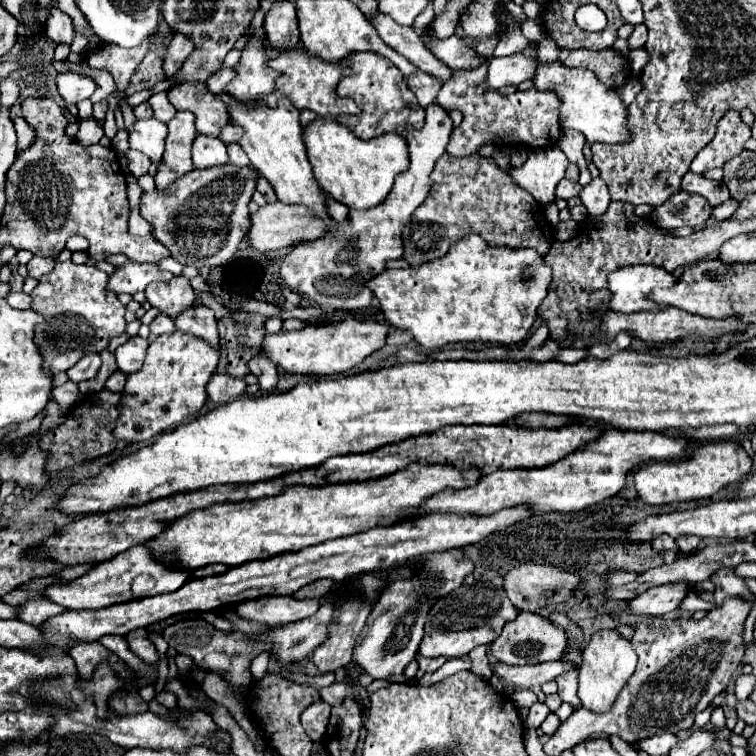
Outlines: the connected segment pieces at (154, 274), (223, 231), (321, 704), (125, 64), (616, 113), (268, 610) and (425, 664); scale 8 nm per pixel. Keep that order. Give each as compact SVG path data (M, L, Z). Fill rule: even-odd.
M126 261L124 265L116 267L108 275L108 291L112 293L138 293L144 291L148 283L152 281L168 281L174 275L160 269L156 263L138 263L138 261Z
M228 163L212 169L192 169L184 177L176 179L164 191L152 189L148 193L142 193L140 215L152 225L152 235L156 237L156 241L168 247L176 261L180 261L182 265L192 265L196 269L216 267L216 265L228 263L232 255L238 251L244 237L248 235L248 225L250 225L248 203L254 191L256 191L256 173L252 171L252 167L238 169Z
M316 701L302 713L302 727L306 735L312 741L320 741L326 733L328 727L328 717L330 717L330 705L326 701Z
M142 41L140 47L132 47L132 49L122 49L118 45L108 45L108 43L100 43L96 49L86 53L84 63L94 67L94 69L104 69L108 71L120 93L126 91L126 85L132 77L132 73L136 71L136 67L140 65L142 57L148 51L148 41Z
M560 61L556 63L538 63L538 71L534 75L534 87L540 91L554 91L562 99L562 127L576 129L584 133L586 141L604 143L604 145L618 145L628 143L632 135L626 127L628 107L622 103L616 89L608 89L598 77L588 69L566 69Z
M280 595L280 597L260 597L252 601L242 601L236 605L236 613L240 617L266 623L270 627L280 627L314 615L318 607L320 607L320 599L300 601L296 597Z
M418 657L416 661L418 661L418 665L420 665L420 669L422 669L424 673L434 673L434 671L438 671L438 669L446 663L446 659L444 659L444 657L436 657L436 659Z

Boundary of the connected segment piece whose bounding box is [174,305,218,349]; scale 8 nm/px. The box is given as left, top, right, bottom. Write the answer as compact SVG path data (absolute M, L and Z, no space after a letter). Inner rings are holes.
M194 305L192 309L180 313L180 317L176 317L174 323L176 323L176 329L202 337L210 345L214 345L214 349L218 349L216 317L214 317L214 311L208 309L206 305Z

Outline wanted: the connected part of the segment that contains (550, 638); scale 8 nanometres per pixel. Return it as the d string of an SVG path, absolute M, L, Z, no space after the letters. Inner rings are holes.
M520 611L520 615L506 623L500 637L490 645L492 655L506 665L536 665L536 663L546 663L546 661L558 661L562 659L566 651L566 633L554 625L550 619L544 619L536 613L530 611Z

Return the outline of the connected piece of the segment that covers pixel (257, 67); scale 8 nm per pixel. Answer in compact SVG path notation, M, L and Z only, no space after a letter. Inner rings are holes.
M264 27L258 29L246 29L244 35L248 35L248 43L242 49L242 57L236 65L234 79L224 87L224 93L230 95L238 105L228 105L228 119L232 125L238 125L244 129L238 145L248 155L250 163L268 179L268 183L274 187L278 199L282 203L300 203L308 209L316 211L316 215L328 225L328 229L336 229L336 221L332 221L326 213L324 203L324 191L318 187L312 175L312 165L306 155L306 147L302 143L302 125L298 121L298 109L290 105L286 97L278 101L276 107L268 107L262 101L262 95L272 93L274 81L280 73L268 67L268 57L264 53L266 49L266 31Z

